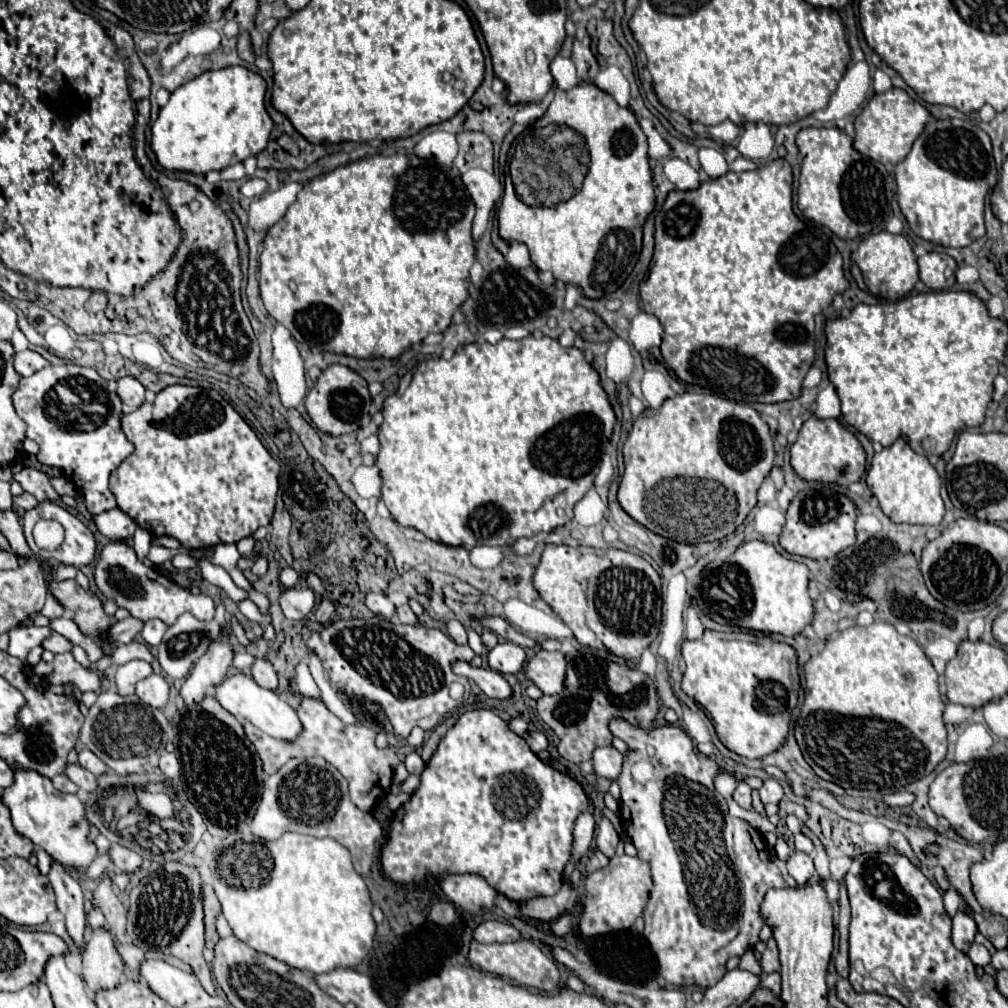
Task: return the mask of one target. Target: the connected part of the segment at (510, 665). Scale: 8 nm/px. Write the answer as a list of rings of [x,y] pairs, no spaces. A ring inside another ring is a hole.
[[[501,640],[491,652],[489,652],[489,666],[497,672],[503,674],[515,674],[523,668],[527,656],[523,652],[521,646],[509,642],[509,640]]]

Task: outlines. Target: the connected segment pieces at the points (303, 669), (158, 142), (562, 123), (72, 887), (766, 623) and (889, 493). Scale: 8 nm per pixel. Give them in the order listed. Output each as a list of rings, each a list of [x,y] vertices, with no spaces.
[[[301,662],[301,664],[295,666],[295,680],[297,680],[297,690],[299,690],[299,694],[319,698],[319,688],[317,688],[315,680],[311,678],[311,672],[309,672],[307,664]]]
[[[231,66],[221,70],[209,70],[191,82],[179,86],[169,102],[159,110],[159,118],[153,122],[153,152],[157,162],[171,172],[191,172],[191,174],[207,174],[209,170],[221,172],[227,166],[243,162],[251,156],[257,156],[265,150],[269,142],[269,134],[273,128],[273,120],[265,110],[265,80],[243,68]]]
[[[595,84],[555,90],[545,116],[517,136],[509,162],[509,176],[513,190],[503,194],[499,206],[499,236],[507,244],[525,244],[537,270],[547,270],[555,280],[579,286],[587,298],[597,300],[619,290],[639,260],[643,224],[655,208],[647,138],[635,114],[619,106]]]
[[[53,864],[47,878],[55,890],[55,896],[57,896],[57,908],[65,916],[67,932],[73,938],[75,946],[81,948],[83,946],[83,932],[87,926],[85,900],[83,900],[81,886],[69,872],[65,872],[65,868],[61,864]]]
[[[749,540],[733,554],[713,560],[695,580],[693,598],[705,616],[719,624],[763,634],[795,636],[813,620],[813,600],[807,594],[809,568],[781,556],[771,544]]]
[[[903,438],[873,456],[867,472],[867,486],[879,500],[885,516],[897,524],[939,524],[943,520],[945,506],[939,496],[941,478],[929,460],[915,454]]]

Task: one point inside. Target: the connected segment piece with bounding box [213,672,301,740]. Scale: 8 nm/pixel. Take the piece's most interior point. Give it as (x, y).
(239, 694)

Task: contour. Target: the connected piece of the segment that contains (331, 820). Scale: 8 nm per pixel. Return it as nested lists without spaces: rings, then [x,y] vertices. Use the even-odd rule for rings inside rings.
[[[293,758],[275,774],[271,774],[263,784],[261,804],[251,822],[255,836],[265,840],[275,840],[283,832],[299,832],[317,838],[335,838],[353,856],[355,870],[367,876],[371,864],[379,852],[379,840],[383,830],[379,822],[369,812],[361,812],[349,798],[347,780],[323,758]]]

